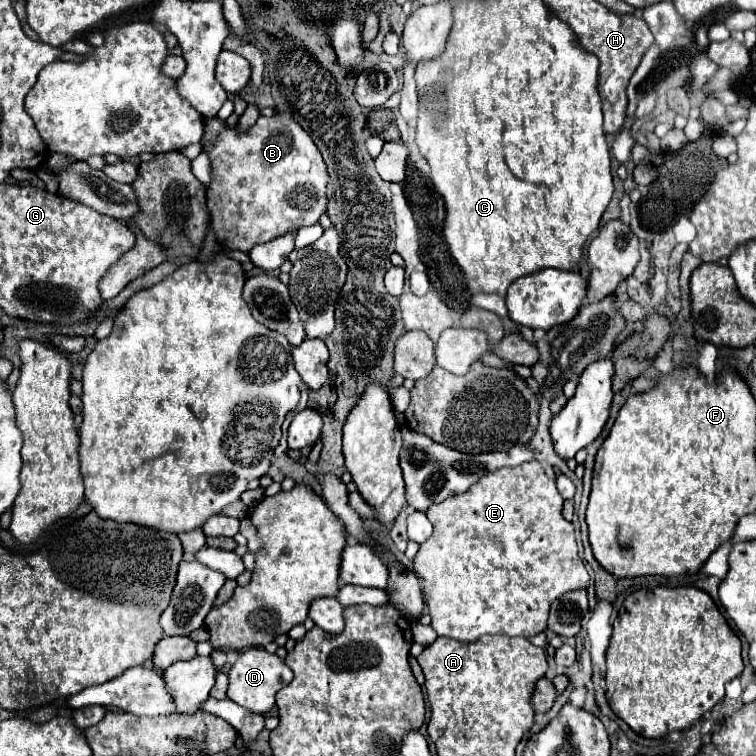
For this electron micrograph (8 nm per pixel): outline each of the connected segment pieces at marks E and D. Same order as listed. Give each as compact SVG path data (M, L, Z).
M532 460L514 468L498 468L474 482L470 490L426 510L434 532L420 544L414 568L424 580L424 600L438 636L466 642L484 634L536 636L546 630L548 610L556 598L590 584L588 570L578 556L574 526L564 520L562 504L556 482L544 474L540 462Z
M248 648L244 652L240 652L238 660L234 662L228 678L230 678L230 686L228 686L228 698L244 708L248 708L250 712L256 714L266 714L272 706L274 706L274 696L280 688L288 686L292 682L292 670L286 666L284 660L280 660L276 654L266 652L264 648Z

